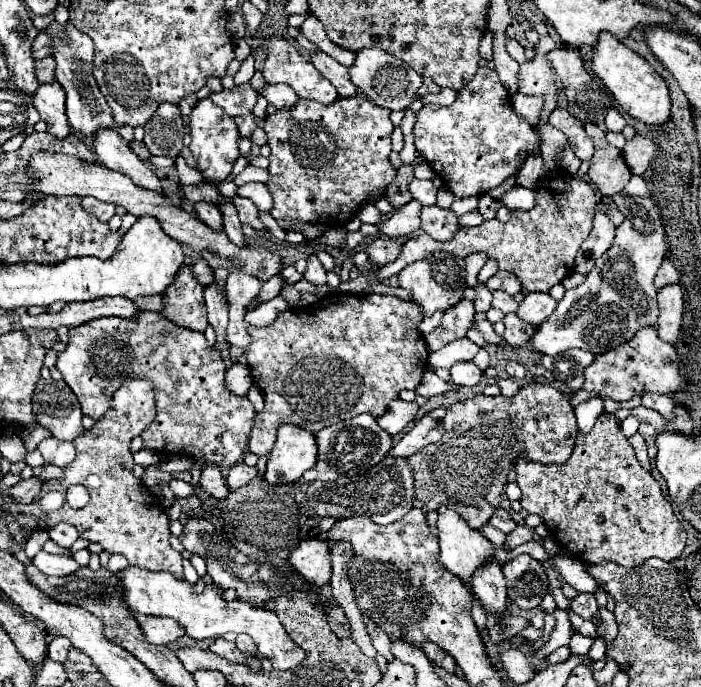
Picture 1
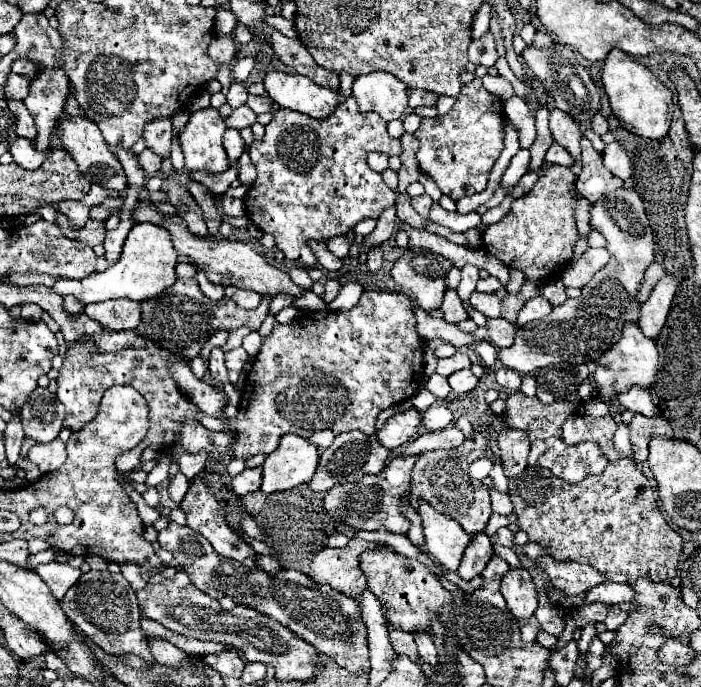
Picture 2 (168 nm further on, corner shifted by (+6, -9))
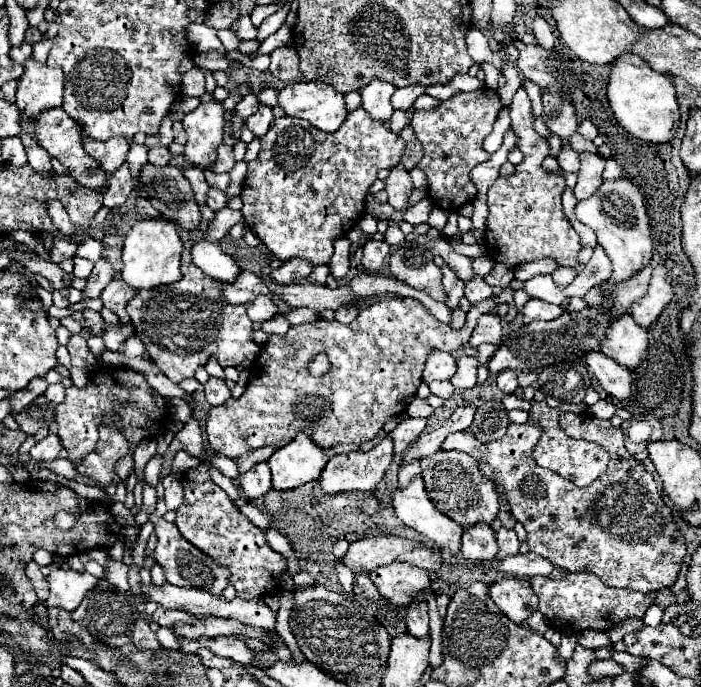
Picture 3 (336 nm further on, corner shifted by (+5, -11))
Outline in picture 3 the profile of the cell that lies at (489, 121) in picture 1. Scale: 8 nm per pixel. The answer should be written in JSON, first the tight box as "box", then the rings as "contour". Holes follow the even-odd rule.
{"box":[411,89,501,211],"contour":[[[477,89],[471,93],[455,93],[451,99],[441,101],[433,111],[415,111],[411,119],[411,127],[417,139],[423,143],[423,159],[419,161],[419,169],[423,169],[429,177],[429,197],[431,201],[445,209],[455,211],[461,205],[473,201],[477,195],[477,187],[471,181],[469,173],[475,165],[487,161],[491,153],[483,149],[485,137],[491,133],[497,113],[501,111],[501,101],[497,91],[493,89]]]}

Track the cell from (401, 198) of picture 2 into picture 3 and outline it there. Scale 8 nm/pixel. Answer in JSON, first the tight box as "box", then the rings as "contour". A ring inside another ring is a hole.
{"box":[385,165,413,211],"contour":[[[401,165],[391,169],[389,177],[385,179],[385,189],[389,193],[389,205],[395,207],[395,211],[405,211],[409,207],[409,195],[413,191],[413,183],[409,173]]]}

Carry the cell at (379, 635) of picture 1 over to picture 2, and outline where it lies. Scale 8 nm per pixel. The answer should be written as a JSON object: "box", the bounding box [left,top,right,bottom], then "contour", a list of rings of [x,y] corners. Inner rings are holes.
{"box":[310,539,380,599],"contour":[[[350,539],[342,549],[322,549],[314,555],[310,565],[310,577],[316,583],[332,585],[338,593],[356,599],[356,593],[366,587],[366,577],[360,571],[360,555],[364,551],[376,551],[380,545],[362,539]]]}

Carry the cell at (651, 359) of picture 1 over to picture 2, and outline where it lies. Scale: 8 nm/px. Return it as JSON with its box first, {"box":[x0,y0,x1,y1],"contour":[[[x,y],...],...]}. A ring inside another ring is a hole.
{"box":[594,323,658,399],"contour":[[[628,323],[622,329],[620,339],[616,341],[616,345],[612,345],[608,349],[608,353],[604,353],[598,359],[598,367],[594,371],[594,381],[596,381],[596,389],[604,399],[614,399],[616,393],[622,393],[622,389],[628,389],[628,385],[640,385],[640,387],[648,387],[654,383],[658,373],[658,351],[652,339],[644,337],[644,333],[640,331],[640,327],[636,323]]]}

